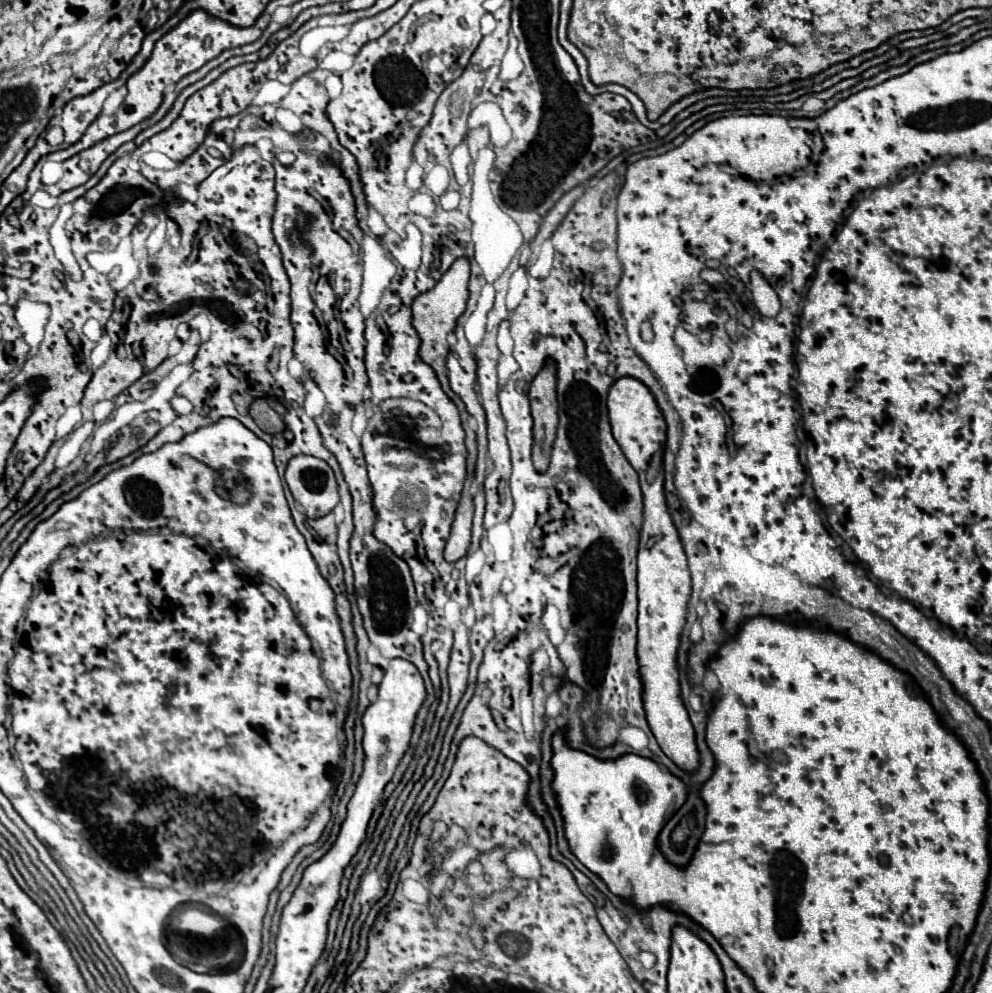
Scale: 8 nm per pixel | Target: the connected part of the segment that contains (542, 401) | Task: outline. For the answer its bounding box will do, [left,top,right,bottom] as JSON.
[528,361,558,473]

